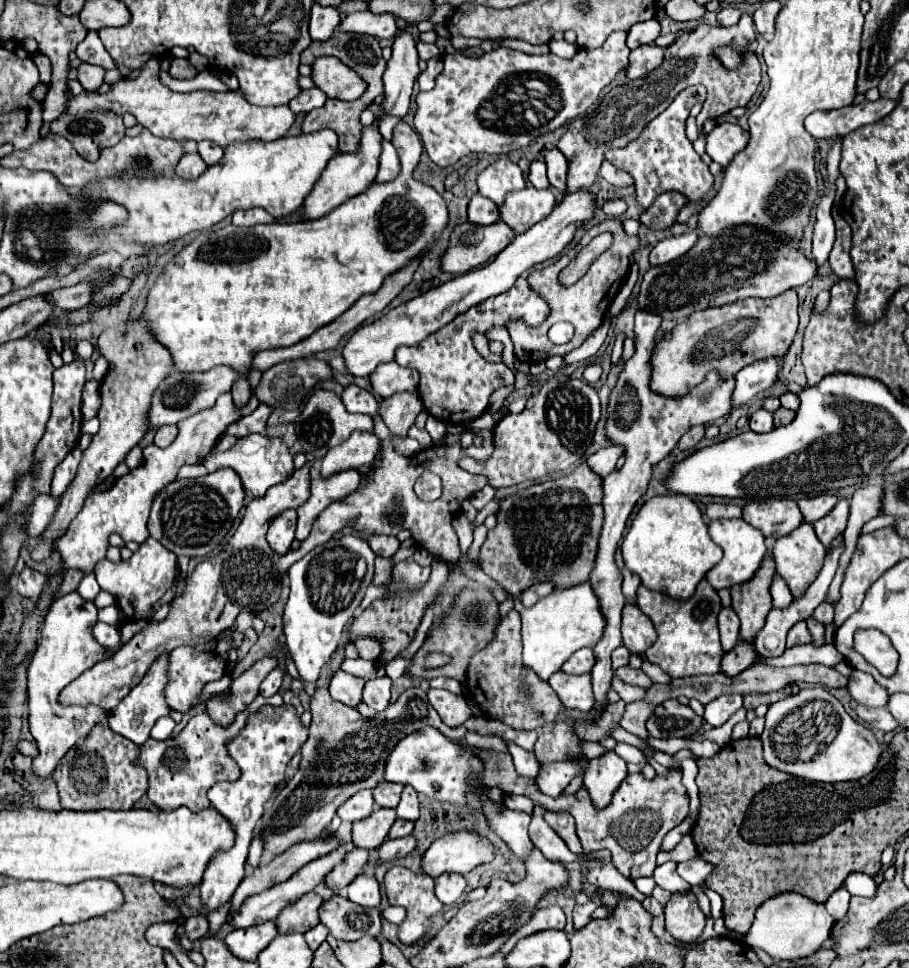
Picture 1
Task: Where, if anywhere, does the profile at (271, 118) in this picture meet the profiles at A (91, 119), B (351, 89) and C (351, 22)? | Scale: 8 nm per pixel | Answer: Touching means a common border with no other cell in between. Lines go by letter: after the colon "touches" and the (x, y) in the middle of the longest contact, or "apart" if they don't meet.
A: touches (94, 110)
B: apart
C: apart

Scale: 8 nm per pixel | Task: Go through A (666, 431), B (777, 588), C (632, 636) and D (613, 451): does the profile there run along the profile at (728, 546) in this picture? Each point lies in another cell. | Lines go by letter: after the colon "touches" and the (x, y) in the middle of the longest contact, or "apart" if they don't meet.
A: apart
B: apart
C: apart
D: apart

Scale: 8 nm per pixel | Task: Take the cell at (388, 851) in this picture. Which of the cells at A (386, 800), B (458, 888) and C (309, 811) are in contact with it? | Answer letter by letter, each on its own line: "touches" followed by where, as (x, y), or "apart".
A: apart
B: apart
C: apart

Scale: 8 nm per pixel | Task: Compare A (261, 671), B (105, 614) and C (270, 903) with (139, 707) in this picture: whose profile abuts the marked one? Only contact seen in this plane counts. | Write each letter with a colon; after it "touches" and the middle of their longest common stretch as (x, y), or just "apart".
A: apart
B: apart
C: apart

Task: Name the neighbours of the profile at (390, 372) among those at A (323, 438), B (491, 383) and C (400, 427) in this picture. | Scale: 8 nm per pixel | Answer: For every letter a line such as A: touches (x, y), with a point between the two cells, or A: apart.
A: apart
B: touches (411, 368)
C: touches (399, 392)

